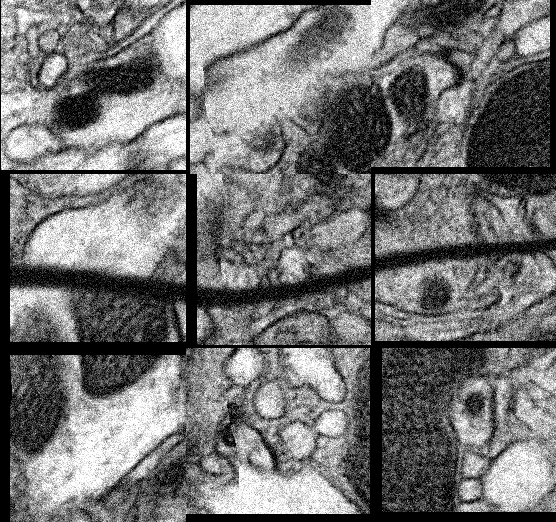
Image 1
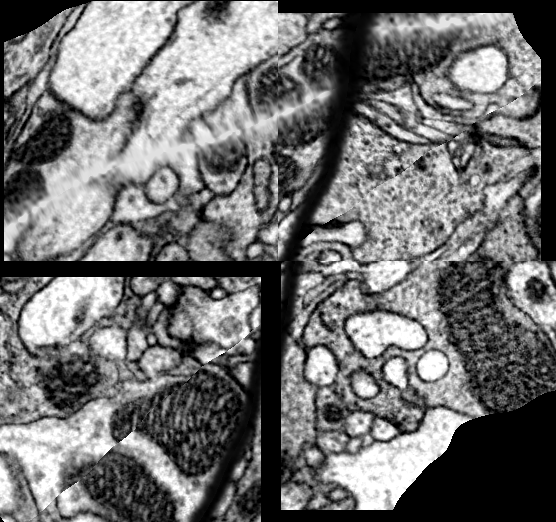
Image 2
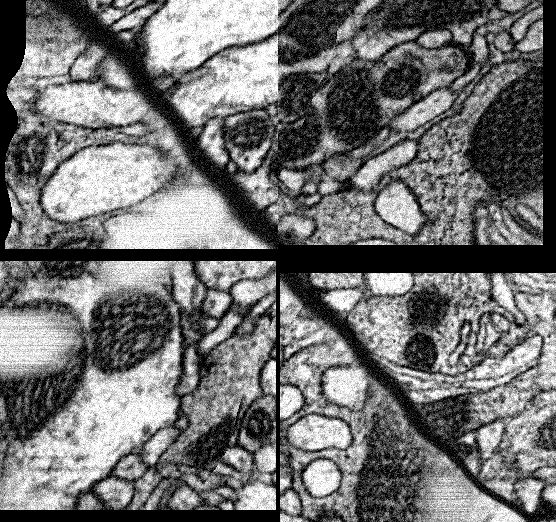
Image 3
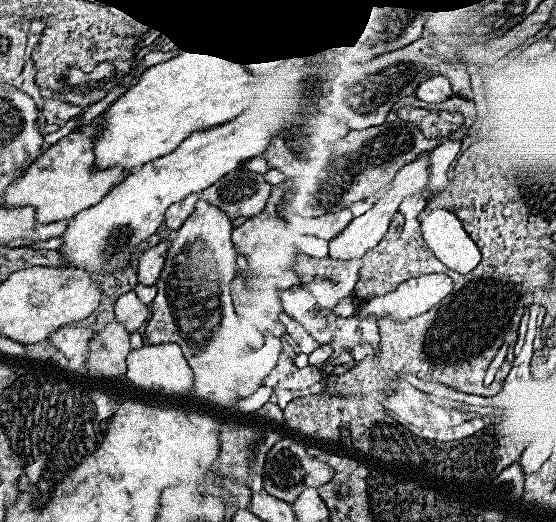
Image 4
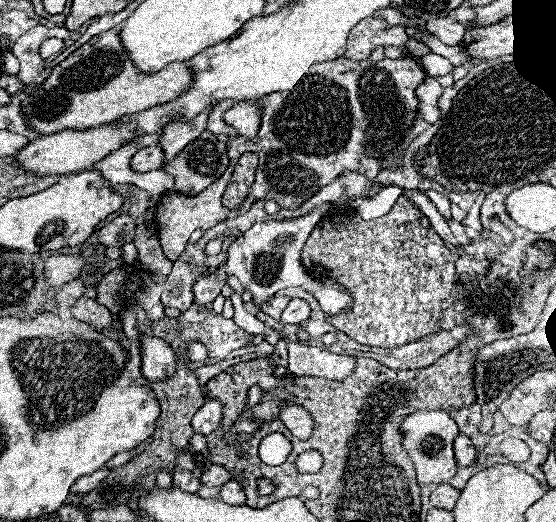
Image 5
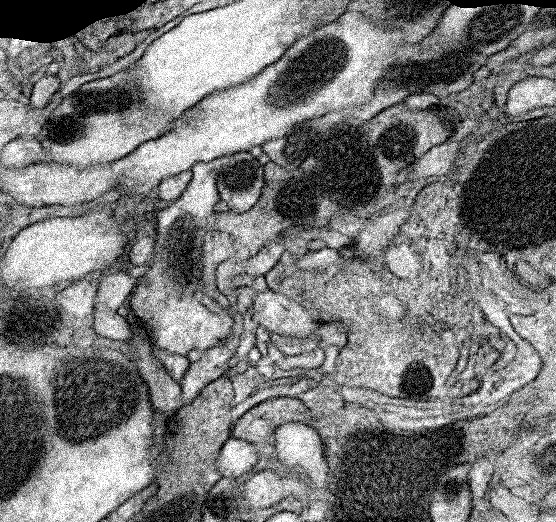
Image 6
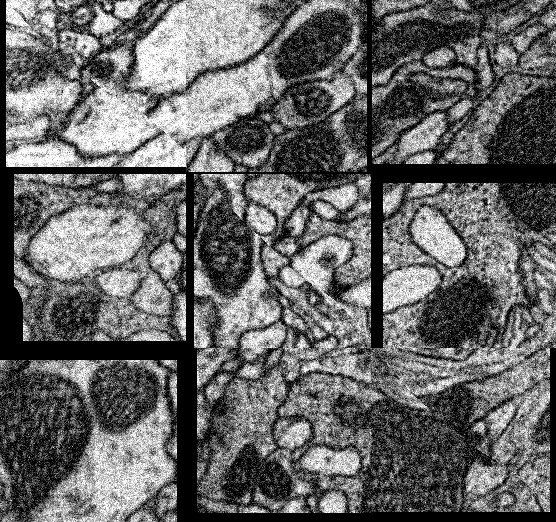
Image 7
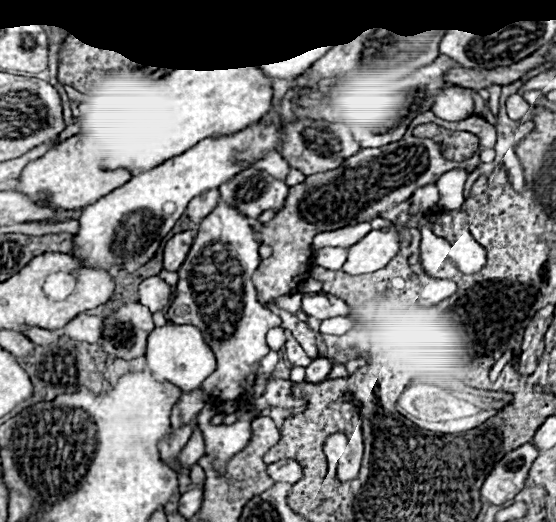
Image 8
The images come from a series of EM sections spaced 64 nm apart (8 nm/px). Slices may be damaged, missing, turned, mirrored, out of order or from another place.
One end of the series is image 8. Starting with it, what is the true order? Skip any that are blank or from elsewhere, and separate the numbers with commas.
8, 4, 7, 3, 6, 1, 2, 5

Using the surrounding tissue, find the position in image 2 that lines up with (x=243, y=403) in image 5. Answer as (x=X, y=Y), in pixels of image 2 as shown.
(x=343, y=343)

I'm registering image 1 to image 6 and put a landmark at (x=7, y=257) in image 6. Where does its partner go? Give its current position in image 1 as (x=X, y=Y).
(x=23, y=253)

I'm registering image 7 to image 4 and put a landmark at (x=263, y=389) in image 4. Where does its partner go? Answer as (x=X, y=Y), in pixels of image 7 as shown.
(x=272, y=360)

